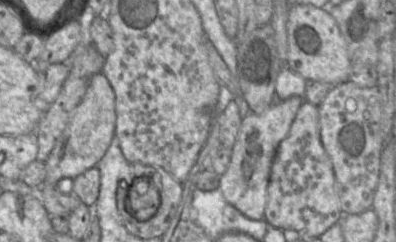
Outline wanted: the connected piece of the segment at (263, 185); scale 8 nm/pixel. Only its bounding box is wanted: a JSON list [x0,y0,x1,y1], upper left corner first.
[219,96,304,220]

